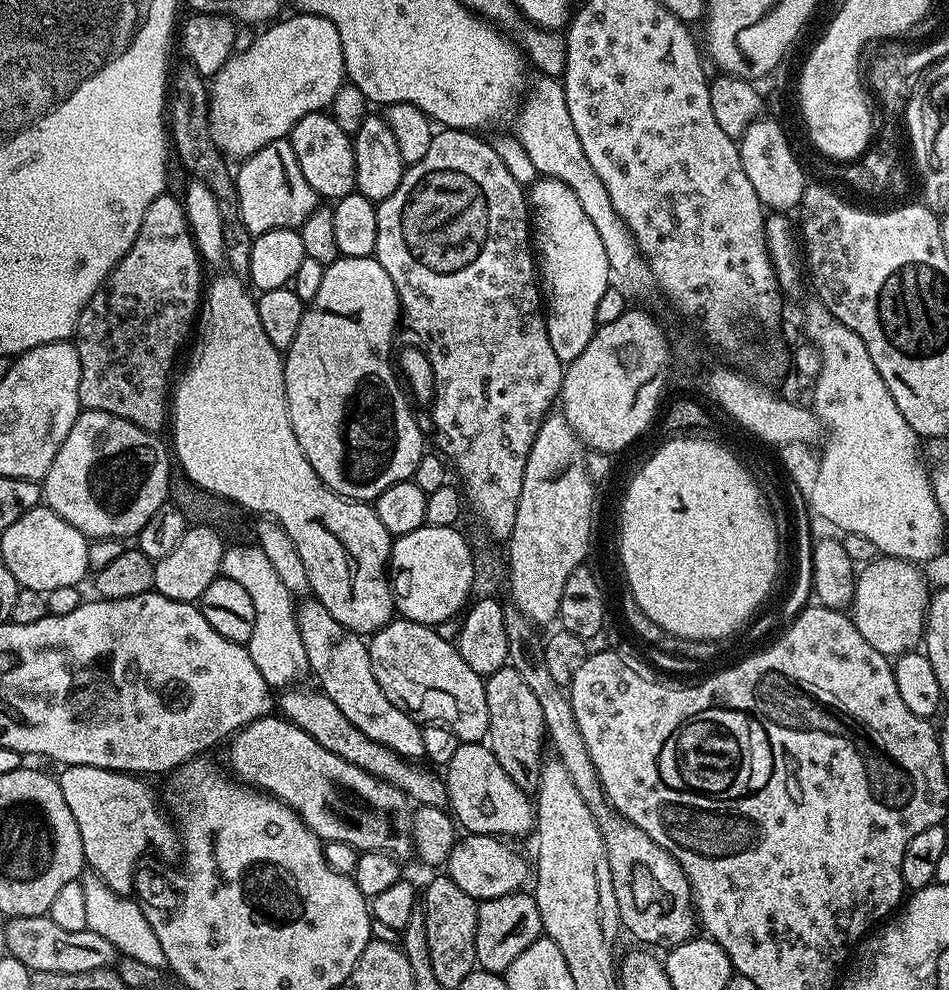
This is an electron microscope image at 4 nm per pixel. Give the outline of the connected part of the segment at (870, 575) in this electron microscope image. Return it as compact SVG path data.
M890 556L865 563L859 569L850 615L856 621L858 634L862 634L862 638L866 638L866 642L870 642L870 646L883 656L895 658L921 643L930 588L924 585L919 570L915 563Z

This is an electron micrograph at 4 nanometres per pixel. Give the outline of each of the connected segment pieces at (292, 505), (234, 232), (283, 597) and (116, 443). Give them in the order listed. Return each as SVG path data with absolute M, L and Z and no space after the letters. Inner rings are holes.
M227 274L228 276L216 276L212 281L207 281L206 295L202 300L202 307L198 313L198 328L200 324L200 333L196 336L196 349L192 352L192 357L188 360L188 365L184 368L184 373L180 376L180 381L175 381L174 391L170 396L170 428L172 424L171 447L174 449L174 456L180 459L183 475L194 481L198 486L202 486L206 491L214 493L216 496L224 496L233 504L239 504L241 509L252 512L264 512L265 517L271 518L277 524L284 528L286 534L297 547L298 554L302 558L302 563L306 568L306 576L309 579L311 595L338 622L349 632L359 632L361 634L371 634L387 624L394 616L394 601L392 599L392 585L389 577L386 575L386 569L390 564L392 555L393 537L382 526L378 518L375 507L368 502L357 502L354 500L345 500L337 492L332 492L318 478L314 466L302 454L302 446L298 446L298 438L294 434L294 426L290 422L288 413L288 403L286 402L286 386L284 385L284 356L281 349L270 342L266 329L262 326L262 318L258 318L258 306L256 305L256 296L250 291L249 285L245 283L239 275Z
M184 66L180 73L173 75L170 80L170 140L174 145L174 152L180 155L180 160L193 173L193 177L200 179L216 196L220 204L220 213L224 219L224 255L226 264L236 274L247 273L250 266L250 250L253 237L240 221L240 211L236 205L236 182L233 173L228 172L224 165L225 153L221 152L212 138L210 123L210 88L205 77L195 68Z
M256 544L251 546L227 547L223 556L221 575L245 587L246 594L254 604L254 633L247 642L247 650L254 664L261 671L269 687L284 688L309 673L305 646L302 645L301 632L297 626L296 604L293 595L286 590L284 583L266 554Z
M81 411L80 416L74 422L74 426L70 426L70 434L66 434L66 438L62 442L62 446L50 466L50 470L44 475L42 481L43 503L50 510L54 510L54 514L66 518L66 522L70 522L70 526L74 526L74 530L78 530L83 536L88 537L89 541L118 540L122 542L126 540L126 536L132 536L132 538L139 537L142 526L146 526L146 522L150 522L150 518L154 518L154 514L168 500L168 478L170 475L168 456L170 460L170 448L165 441L164 445L159 440L160 438L157 433L142 430L142 426L134 426L134 422L130 422L121 416L115 416L109 412Z

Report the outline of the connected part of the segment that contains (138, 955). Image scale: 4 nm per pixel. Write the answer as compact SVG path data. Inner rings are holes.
M95 874L85 875L82 883L86 890L86 928L88 931L106 938L106 942L116 947L121 957L146 962L146 966L151 968L167 969L166 954L162 954L162 942L158 942L154 930L150 930L150 922L146 922L146 914L142 914L140 905L135 899L120 896L110 890Z

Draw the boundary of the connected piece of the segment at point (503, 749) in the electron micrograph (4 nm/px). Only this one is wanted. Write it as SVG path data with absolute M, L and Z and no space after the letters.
M511 666L498 669L487 676L484 682L486 690L486 710L488 711L487 743L492 753L498 758L498 766L514 778L514 782L525 792L532 794L540 787L540 750L546 740L542 706L538 706L538 698L534 698L530 686Z

